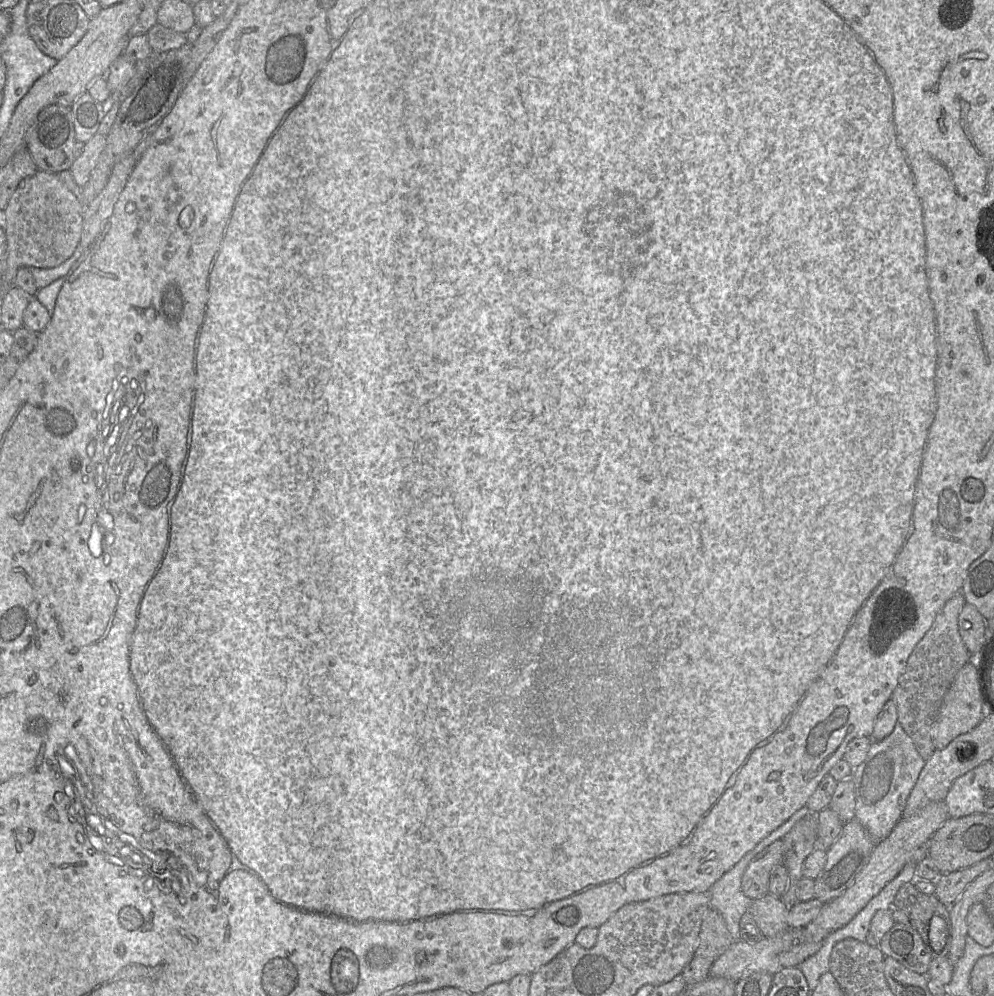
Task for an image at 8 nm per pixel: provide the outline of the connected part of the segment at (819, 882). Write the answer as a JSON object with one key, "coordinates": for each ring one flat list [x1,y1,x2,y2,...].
{"coordinates":[[856,819,844,823,840,836,826,850,827,856,824,868,814,879,814,898,824,904,841,895,867,864,874,846,874,841]]}

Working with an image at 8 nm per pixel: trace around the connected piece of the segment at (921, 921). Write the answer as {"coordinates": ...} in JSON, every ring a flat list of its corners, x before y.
{"coordinates":[[908,882,900,887,893,908,899,908,908,913,910,925,921,935,929,945,929,930,931,921,939,923,943,920,947,929,947,942,941,952,933,951,932,959,936,956,947,956,950,950,950,913,949,906,943,905,935,894,924,894,917,889,914,882]]}

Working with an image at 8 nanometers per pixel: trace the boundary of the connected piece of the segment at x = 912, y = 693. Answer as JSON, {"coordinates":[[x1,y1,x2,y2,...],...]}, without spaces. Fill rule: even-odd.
{"coordinates":[[962,592,954,594,936,615,930,629,917,643,908,658,906,667,898,679,890,697,897,707,897,721,912,739,920,756,927,761,936,750,931,737,931,729,936,721,943,697,957,672,972,655,959,633,958,617,965,604]]}

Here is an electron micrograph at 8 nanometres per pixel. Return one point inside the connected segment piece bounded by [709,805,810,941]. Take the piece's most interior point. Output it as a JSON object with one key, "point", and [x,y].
{"point":[726,896]}

